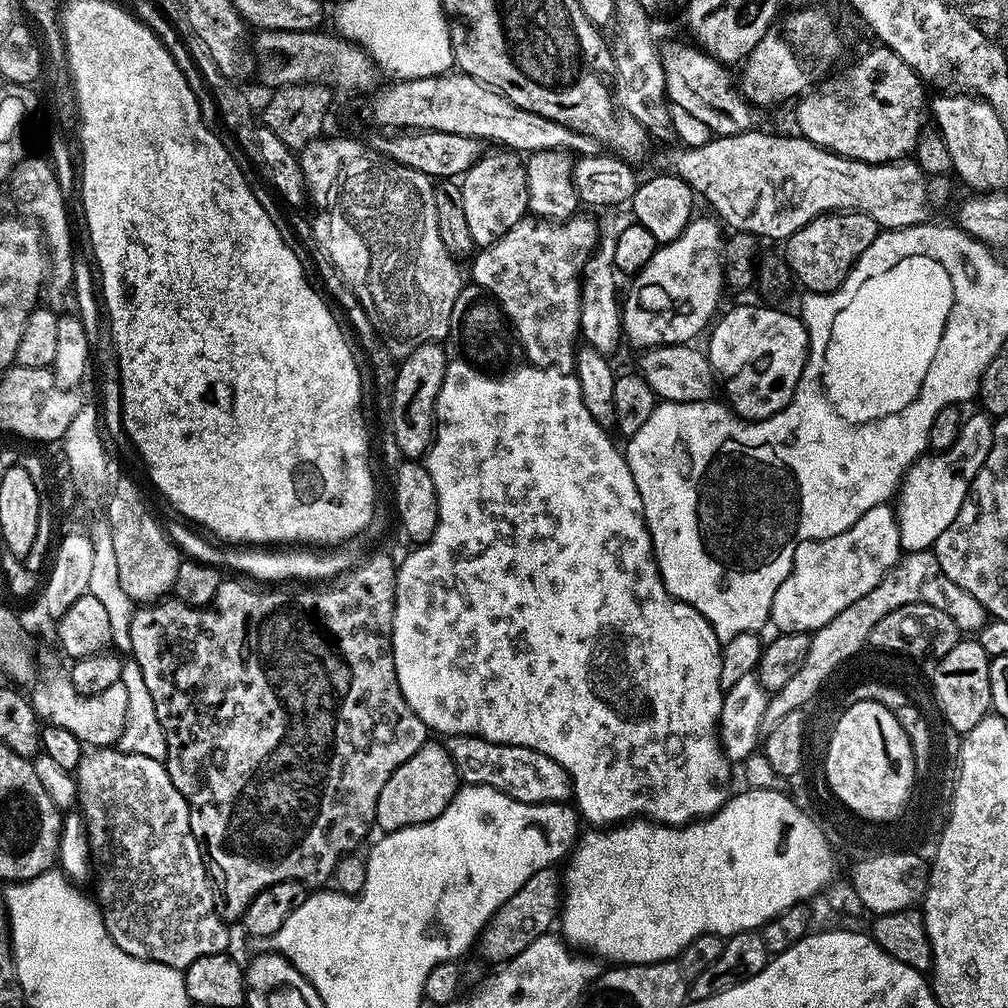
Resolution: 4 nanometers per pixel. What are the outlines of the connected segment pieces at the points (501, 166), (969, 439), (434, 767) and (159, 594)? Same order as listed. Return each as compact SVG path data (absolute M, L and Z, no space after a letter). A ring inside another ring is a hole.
M496 150L481 155L474 166L464 173L459 181L462 190L462 207L466 223L470 226L473 245L489 248L502 234L506 234L517 222L529 215L528 210L528 169L525 161L511 150Z
M977 410L960 425L958 442L945 452L932 452L920 457L908 468L900 482L894 500L896 521L900 527L900 547L904 552L926 552L935 545L936 539L958 518L962 502L978 474L990 446L994 442L994 420L987 412Z
M426 742L410 758L406 758L406 762L402 762L402 766L390 774L390 782L382 786L382 794L378 794L375 822L375 827L381 828L381 833L397 832L409 828L411 824L430 822L438 818L438 814L442 814L442 810L446 810L456 796L462 781L456 772L455 762L443 743L432 743Z
M120 480L113 486L108 496L106 521L118 561L119 581L133 605L154 604L165 599L172 592L182 553L168 536L165 525L160 525L144 505L134 481Z

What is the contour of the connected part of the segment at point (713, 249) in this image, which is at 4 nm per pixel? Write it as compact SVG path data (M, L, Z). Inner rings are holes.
M708 216L702 217L700 224L699 220L688 224L684 233L668 244L659 245L654 258L650 258L650 262L646 262L646 266L631 281L632 289L629 290L628 297L623 297L622 300L622 332L627 343L629 340L630 343L637 344L637 349L647 350L658 348L662 344L686 344L695 341L695 336L704 327L705 331L717 315L716 307L720 304L720 295L726 292L722 255L726 236L725 233L720 233L721 221Z

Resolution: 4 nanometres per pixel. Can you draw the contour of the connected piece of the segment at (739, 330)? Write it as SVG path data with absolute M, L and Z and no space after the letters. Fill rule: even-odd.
M740 304L722 316L711 325L712 337L708 340L706 355L722 385L722 392L728 395L728 407L741 420L765 420L778 414L796 395L796 387L804 373L808 361L808 327L799 315L791 316L780 308L759 308L756 304Z

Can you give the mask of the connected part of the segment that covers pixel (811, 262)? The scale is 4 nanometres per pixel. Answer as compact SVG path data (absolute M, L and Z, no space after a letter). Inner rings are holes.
M847 210L829 212L795 232L783 245L782 256L794 280L808 288L804 290L812 294L833 292L848 277L866 246L870 246L877 235L878 226L874 218L866 214Z

